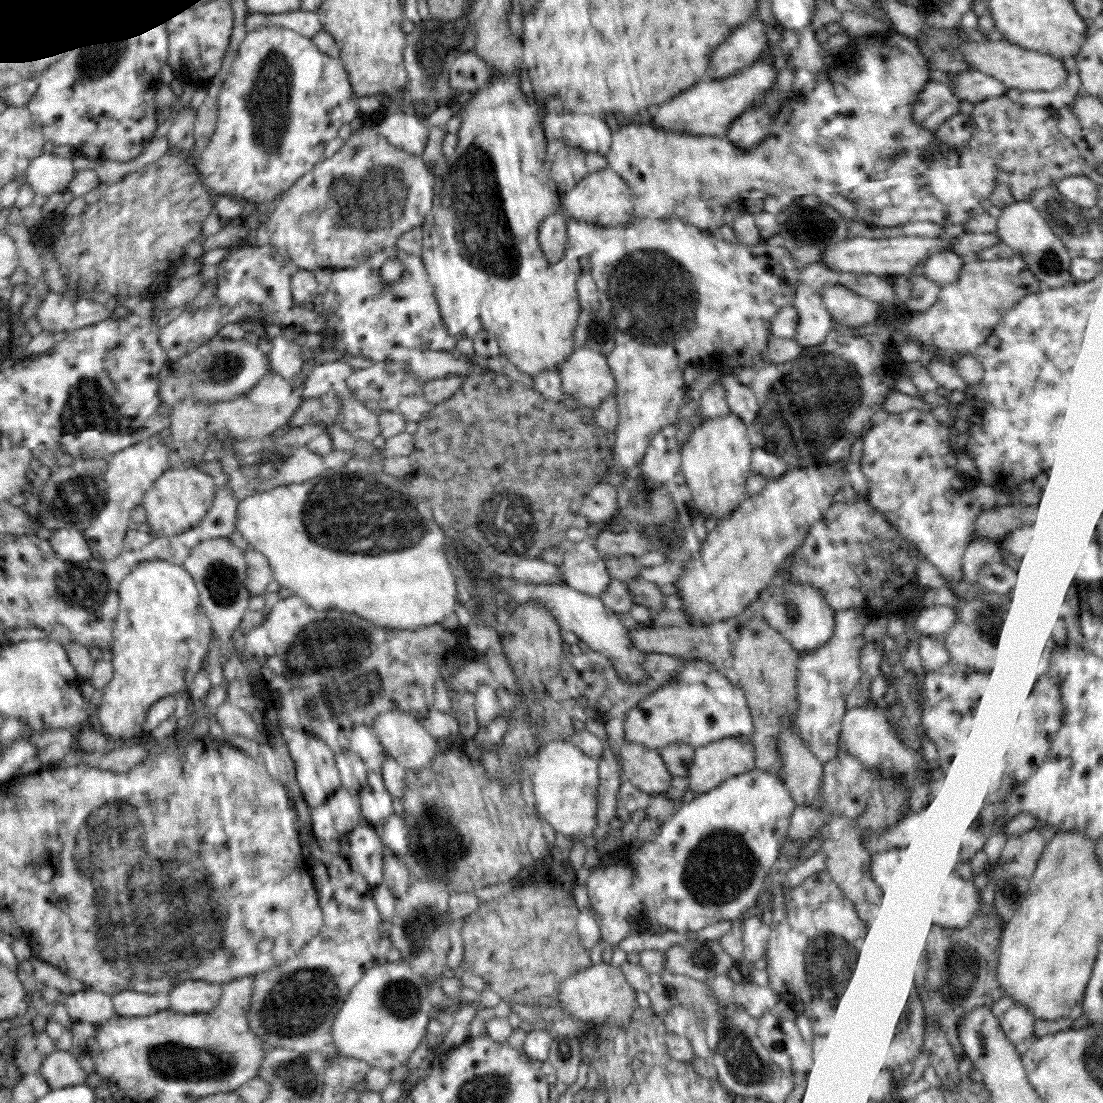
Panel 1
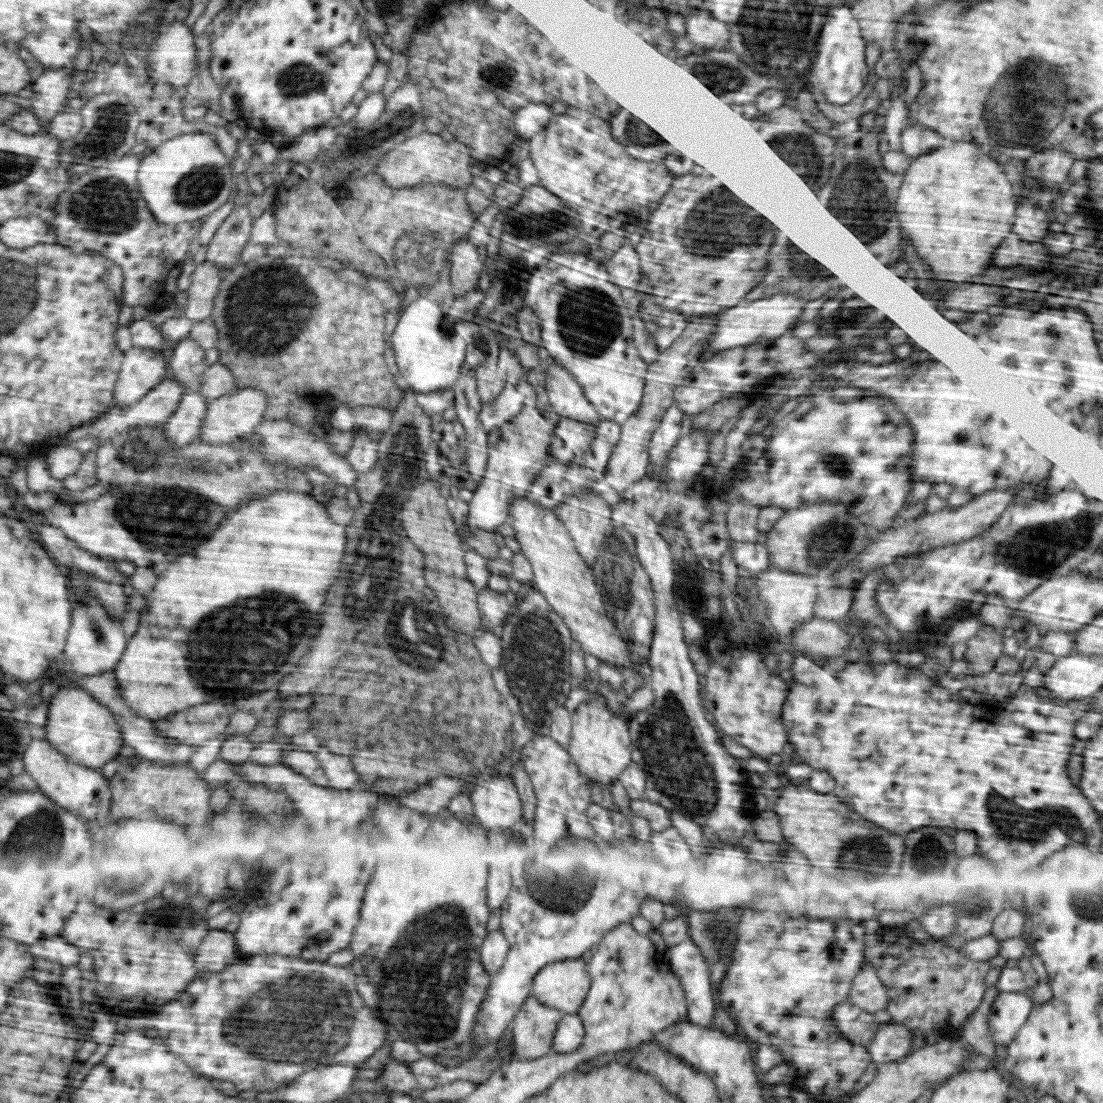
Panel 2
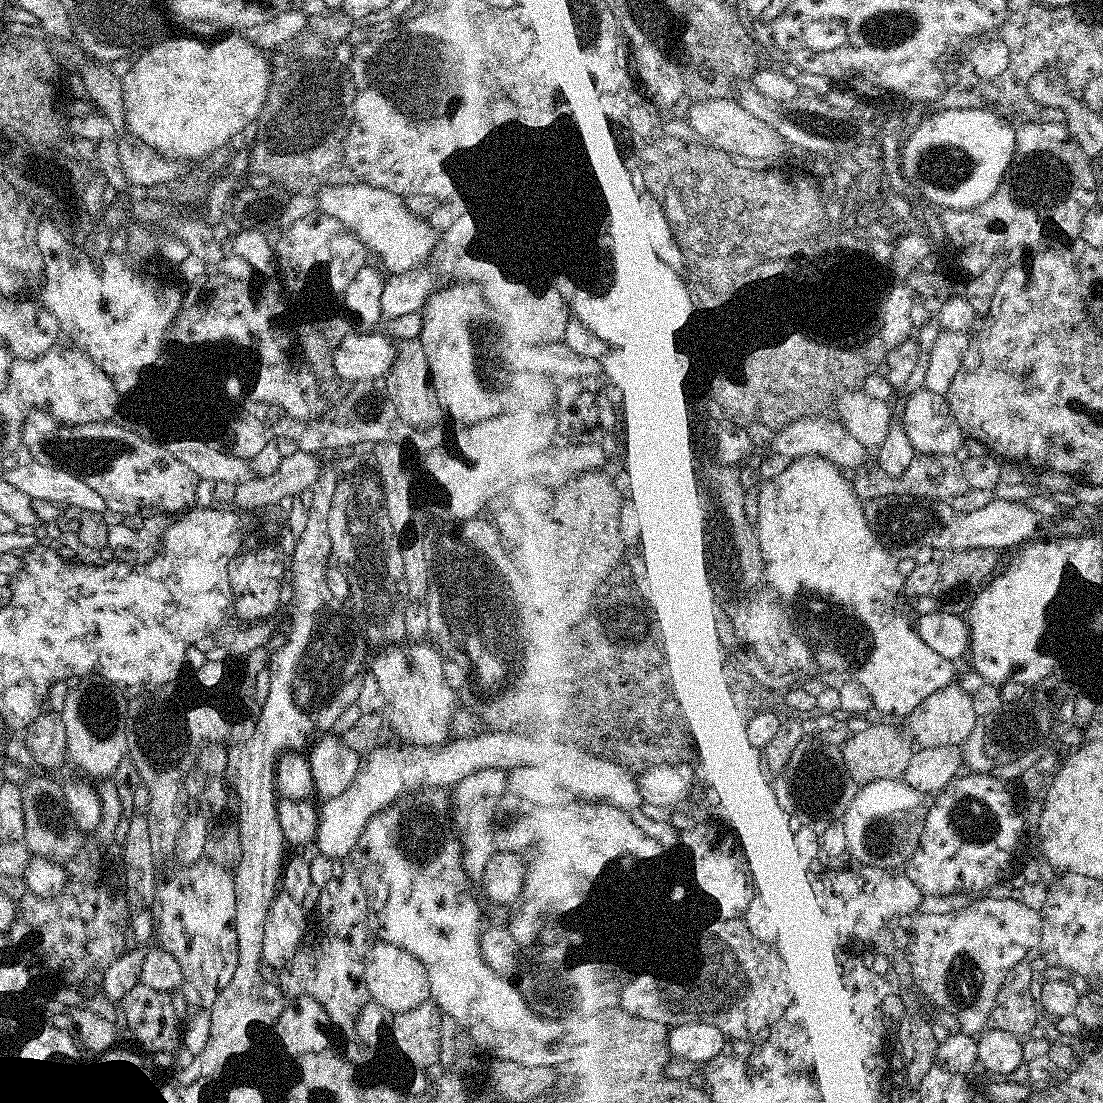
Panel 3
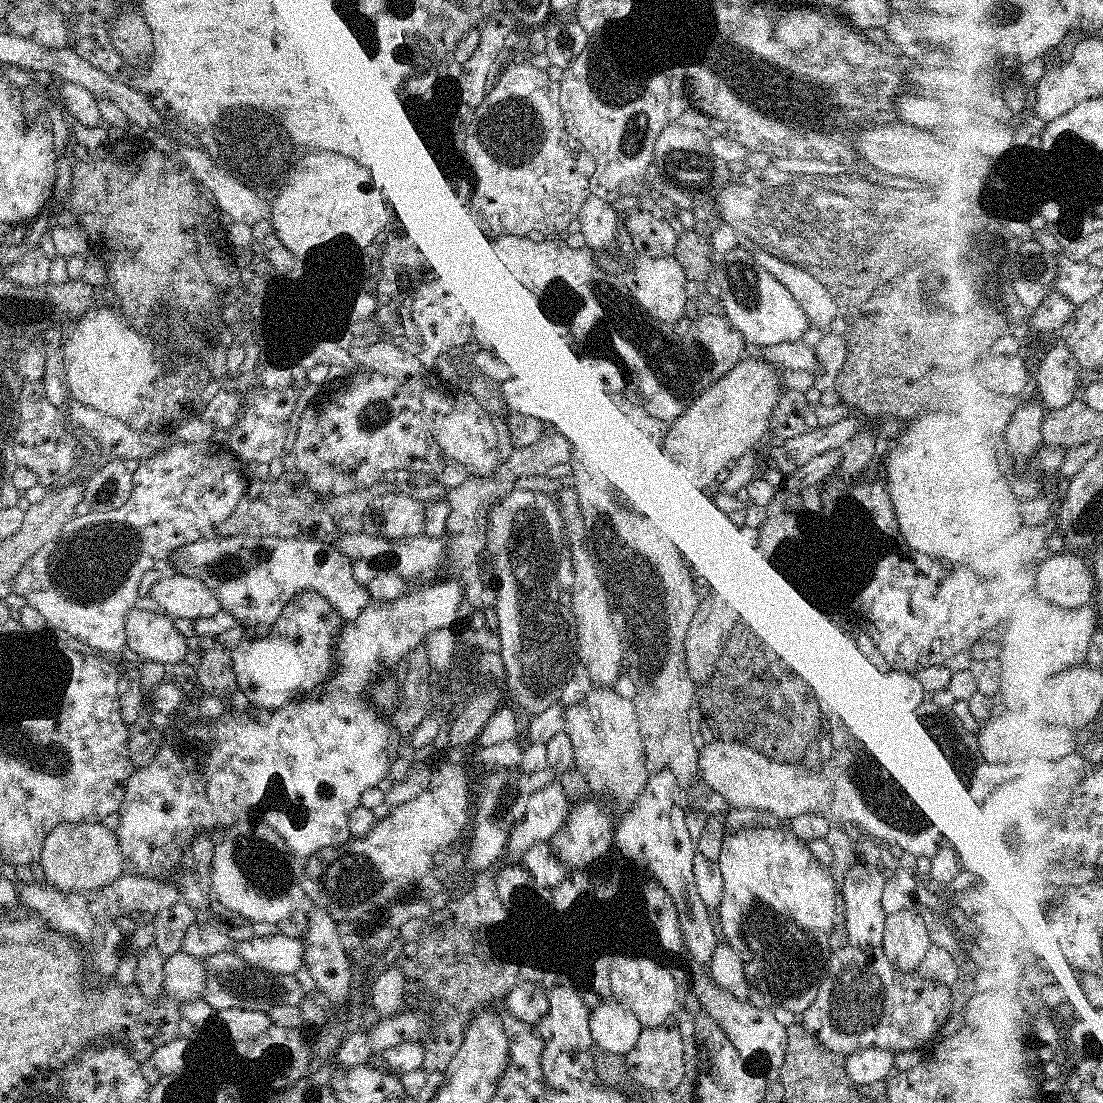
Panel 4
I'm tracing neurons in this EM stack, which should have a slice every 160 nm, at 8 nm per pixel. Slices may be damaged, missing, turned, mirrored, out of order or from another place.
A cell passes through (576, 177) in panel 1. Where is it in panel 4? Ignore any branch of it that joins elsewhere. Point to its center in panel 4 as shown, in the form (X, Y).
(658, 1060)

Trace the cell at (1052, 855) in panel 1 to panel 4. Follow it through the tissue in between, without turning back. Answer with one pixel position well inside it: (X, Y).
(333, 211)

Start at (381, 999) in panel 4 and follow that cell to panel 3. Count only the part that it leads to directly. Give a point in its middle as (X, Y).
(191, 843)

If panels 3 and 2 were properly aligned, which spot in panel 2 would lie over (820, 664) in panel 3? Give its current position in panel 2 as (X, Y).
(254, 677)

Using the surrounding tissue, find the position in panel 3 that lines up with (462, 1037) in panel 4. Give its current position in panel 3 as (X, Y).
(226, 957)

